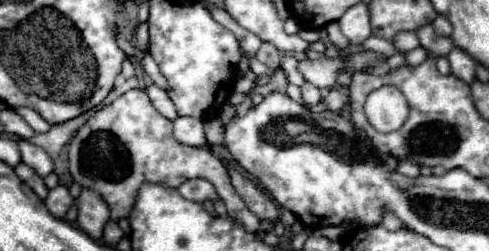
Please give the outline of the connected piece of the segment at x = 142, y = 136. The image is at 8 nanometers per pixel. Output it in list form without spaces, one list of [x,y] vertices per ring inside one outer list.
[[[132,89],[118,97],[114,103],[96,111],[74,135],[70,143],[70,173],[82,185],[98,191],[108,203],[112,219],[124,219],[130,215],[138,187],[144,181],[166,183],[178,187],[186,179],[202,177],[216,187],[220,199],[224,199],[228,215],[238,219],[248,231],[260,229],[260,219],[246,207],[242,197],[234,191],[230,177],[222,161],[208,147],[188,147],[172,137],[172,121],[162,117],[150,103],[142,89]]]

